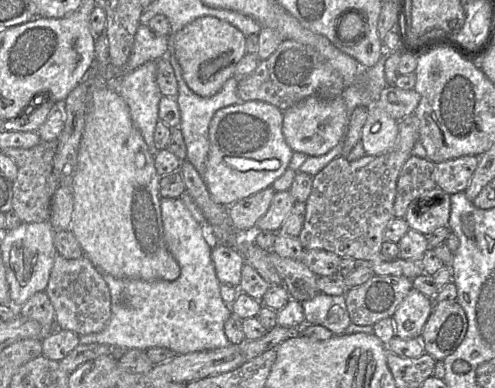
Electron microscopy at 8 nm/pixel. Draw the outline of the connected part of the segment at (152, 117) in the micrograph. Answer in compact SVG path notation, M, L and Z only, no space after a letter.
M148 61L135 70L124 73L119 79L108 77L108 84L124 99L134 125L154 156L158 152L154 143L154 131L158 117L159 102L163 96L156 80L156 61Z

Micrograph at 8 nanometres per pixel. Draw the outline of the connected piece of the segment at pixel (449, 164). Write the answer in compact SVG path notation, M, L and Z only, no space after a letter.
M461 156L435 164L434 178L436 184L449 195L464 192L476 170L479 157Z

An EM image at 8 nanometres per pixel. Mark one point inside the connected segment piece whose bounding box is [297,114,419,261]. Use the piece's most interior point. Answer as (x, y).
(351, 203)

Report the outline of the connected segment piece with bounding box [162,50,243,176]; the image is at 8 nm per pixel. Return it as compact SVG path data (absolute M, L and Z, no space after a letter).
M168 51L165 58L174 70L178 84L178 93L176 101L179 106L181 120L179 128L182 131L183 138L187 148L187 160L192 163L197 172L203 176L206 169L206 162L209 152L209 125L214 114L221 108L242 103L242 99L237 92L239 80L233 76L229 78L222 88L211 97L201 97L194 93L183 78L182 69L172 51Z

